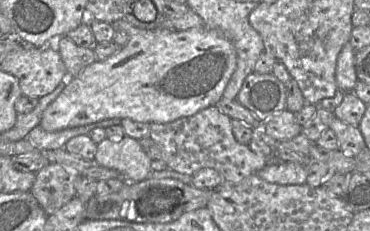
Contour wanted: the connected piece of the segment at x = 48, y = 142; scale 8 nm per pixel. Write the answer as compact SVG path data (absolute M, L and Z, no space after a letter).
M105 119L85 126L55 132L45 131L40 125L37 125L30 131L26 139L37 148L54 150L64 148L65 144L75 136L89 135L89 133L97 127L107 128L113 125L121 125L121 119Z

